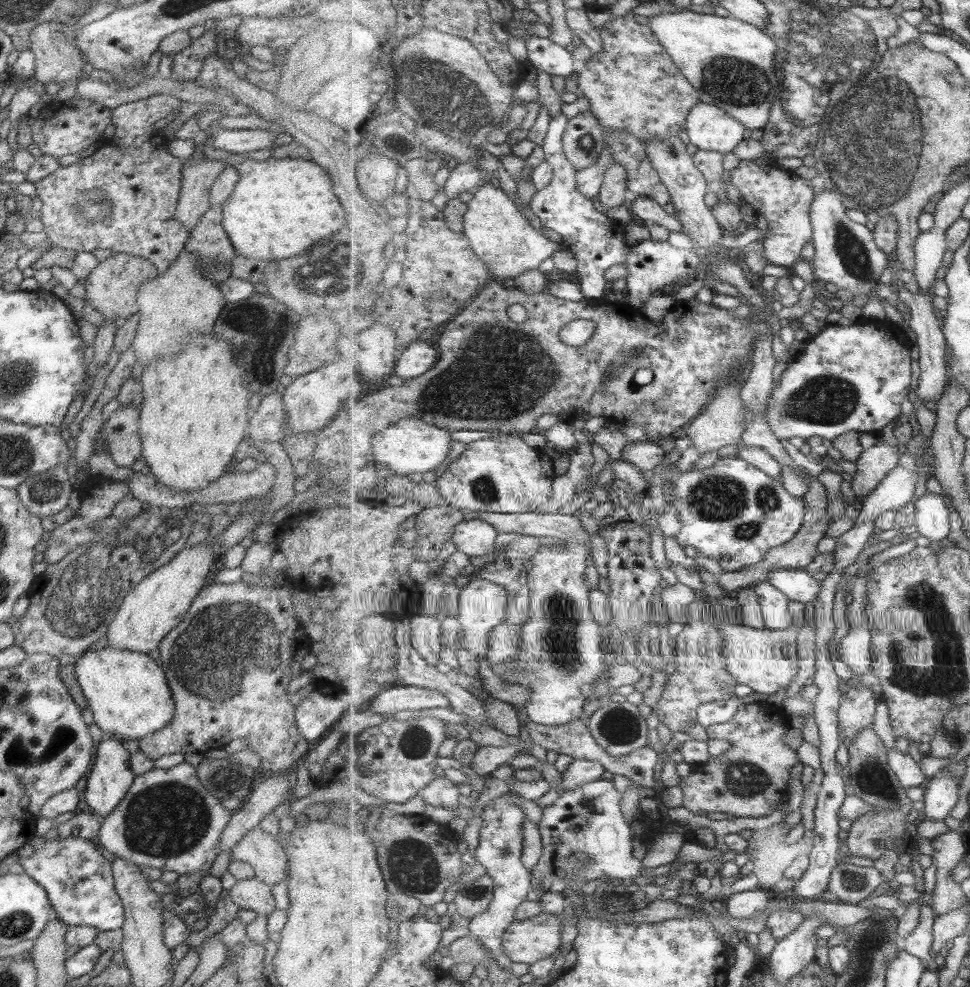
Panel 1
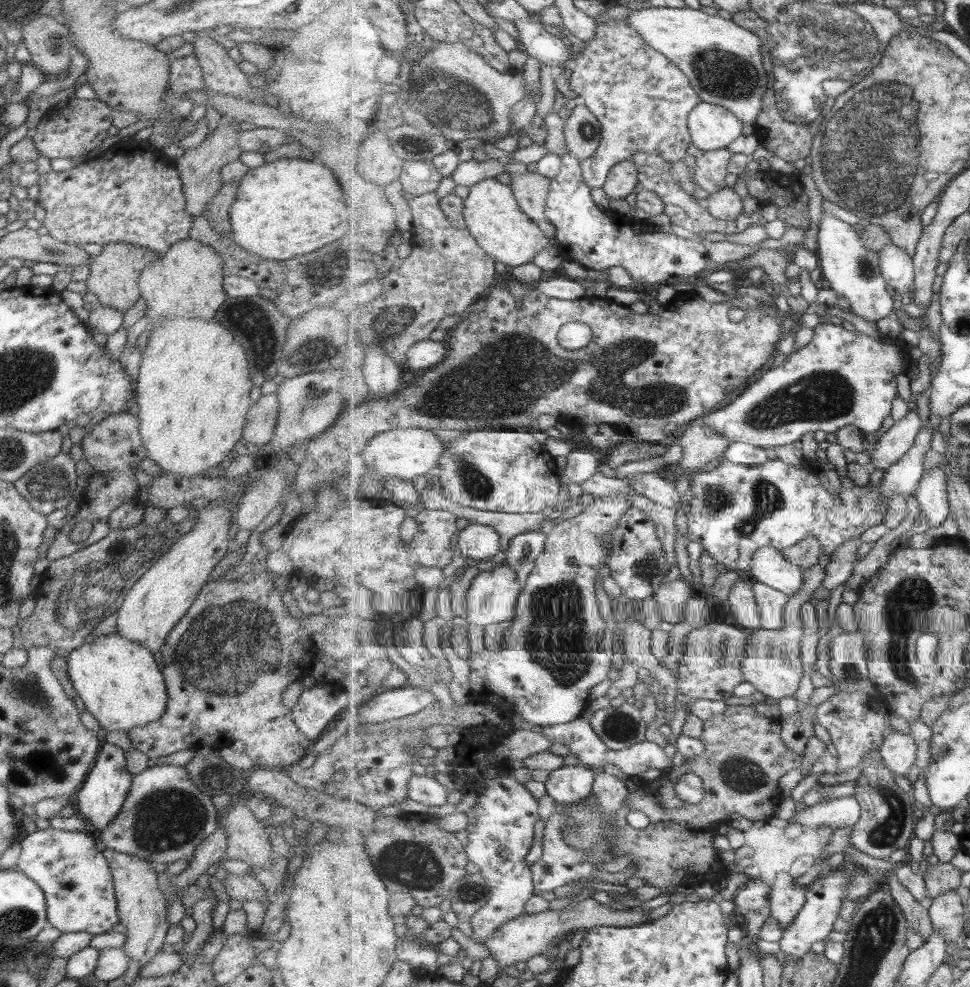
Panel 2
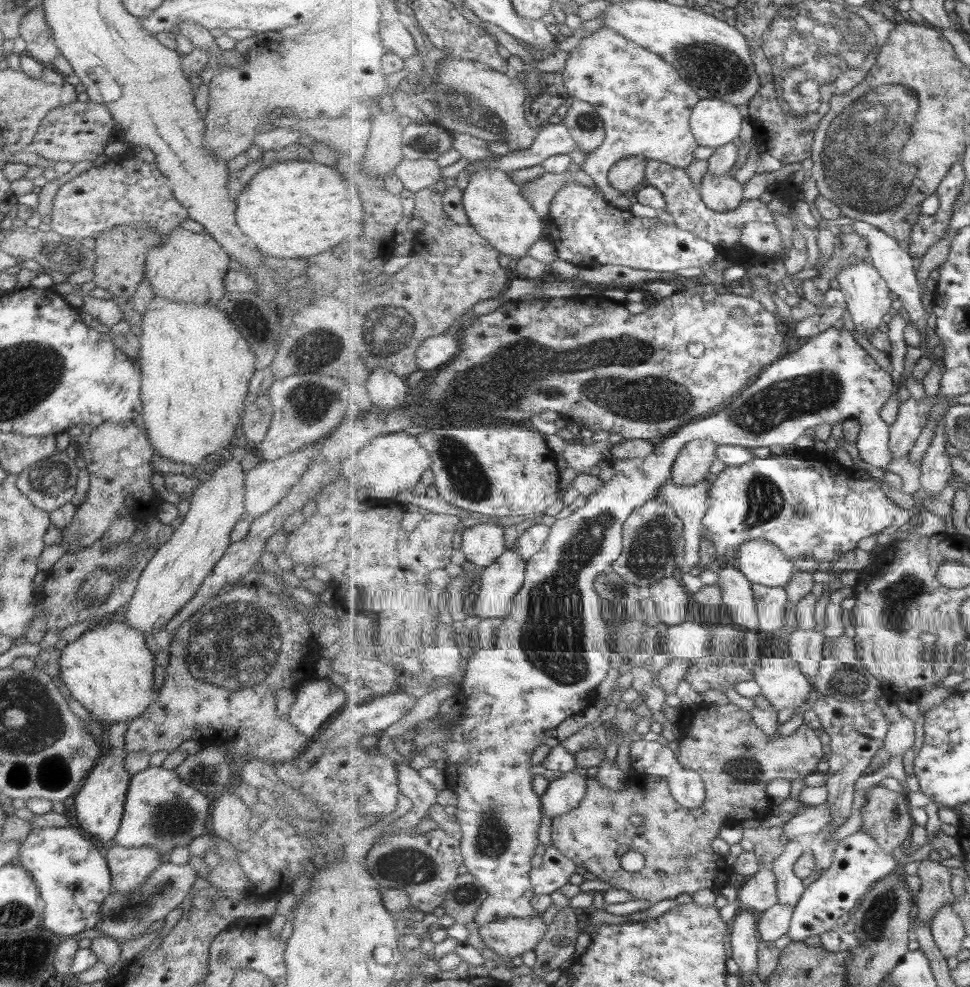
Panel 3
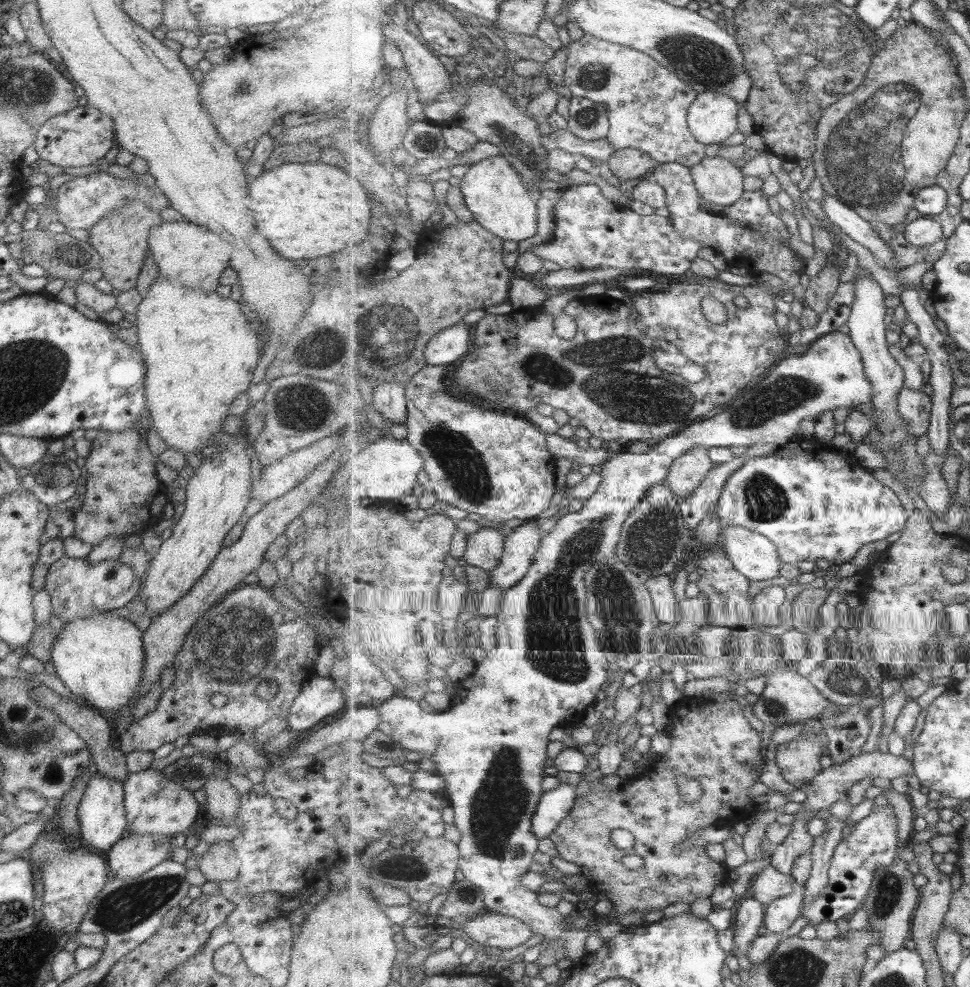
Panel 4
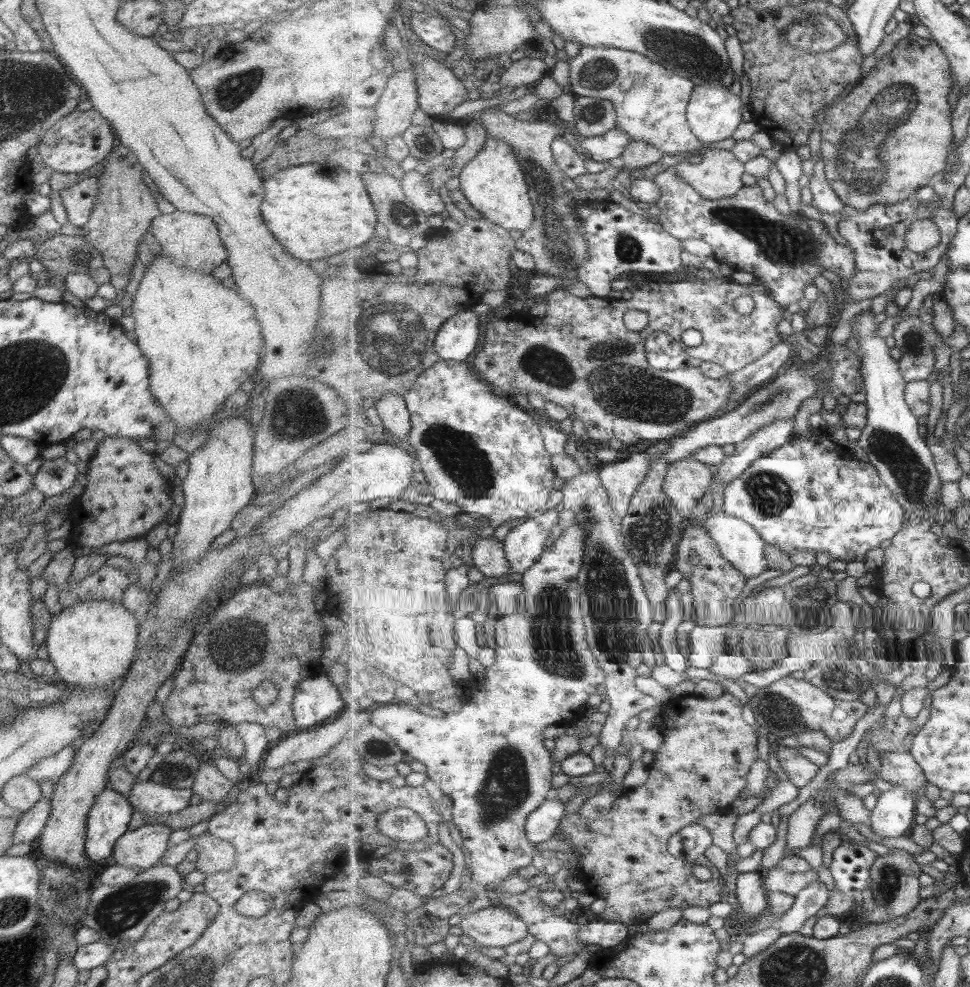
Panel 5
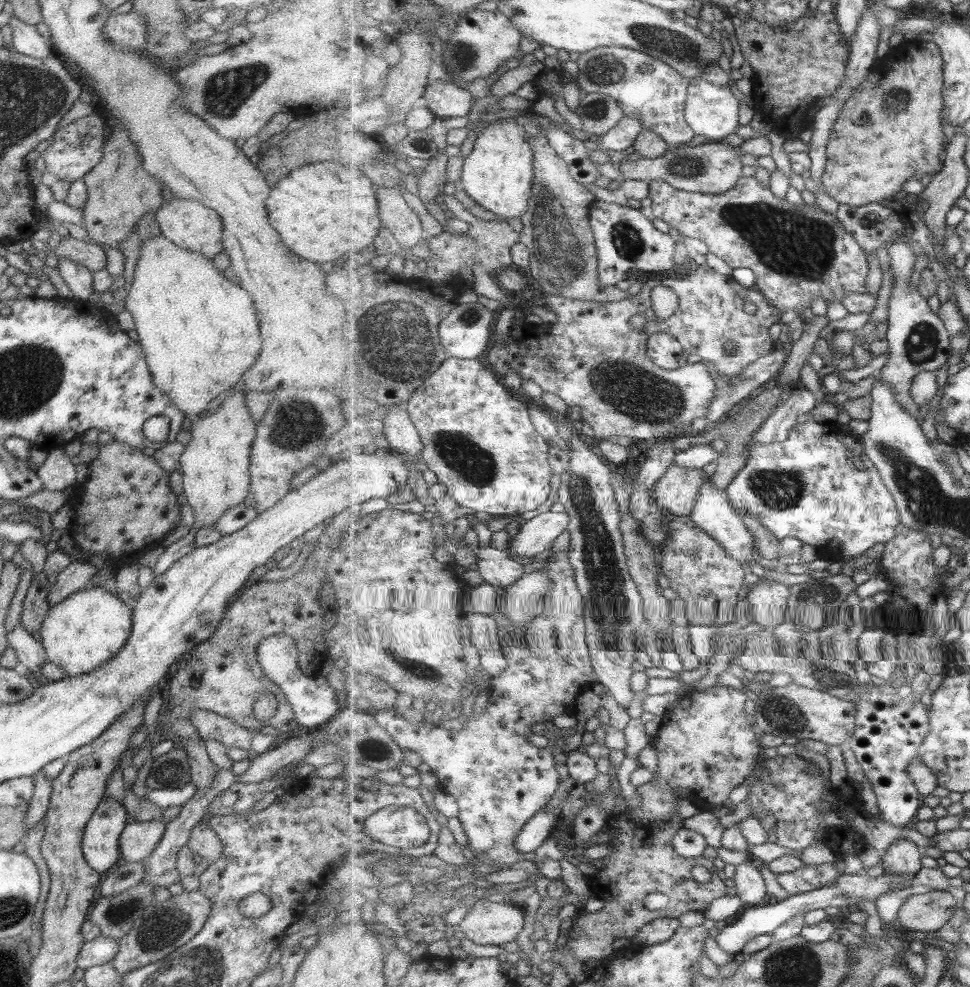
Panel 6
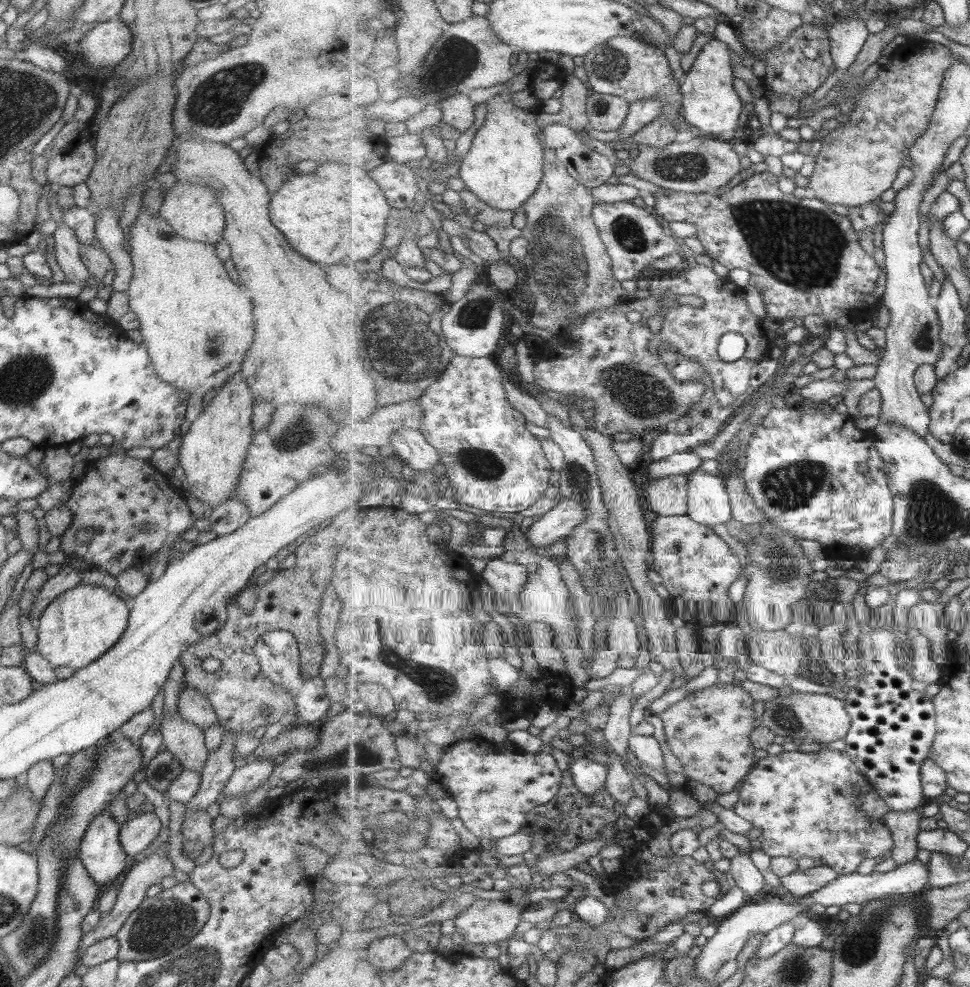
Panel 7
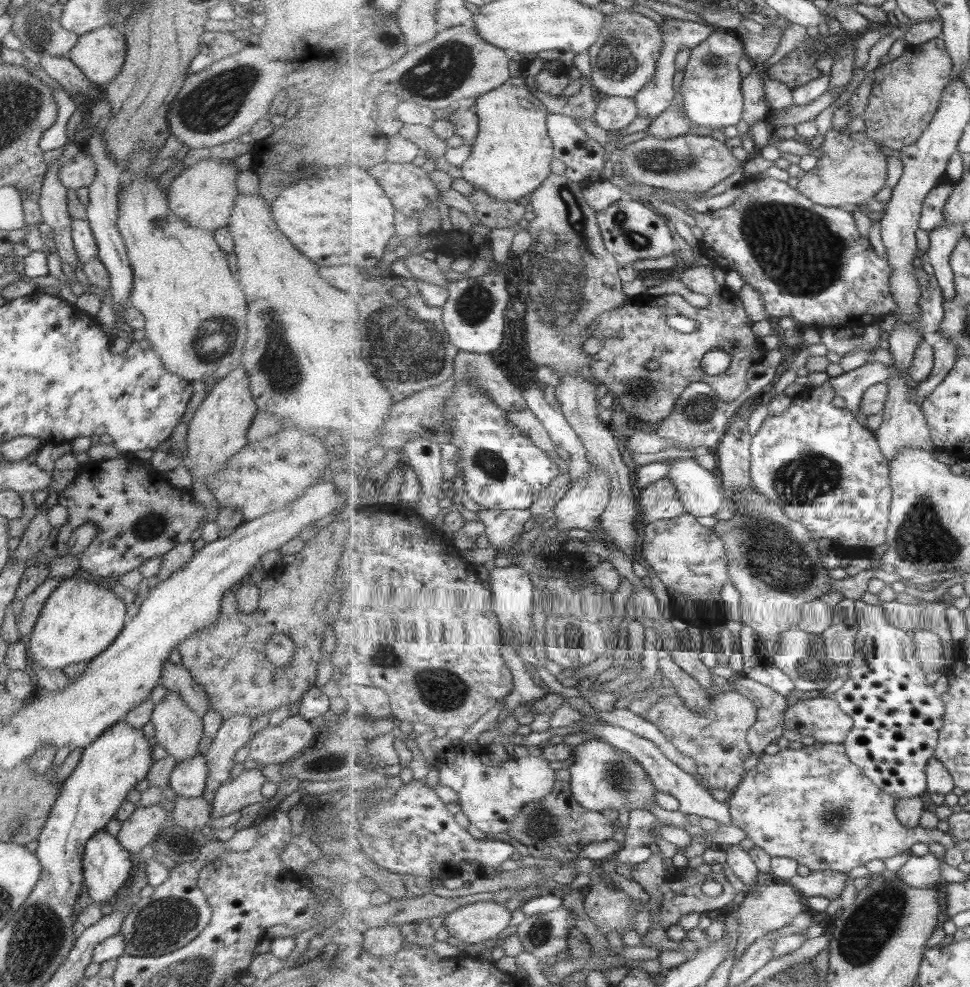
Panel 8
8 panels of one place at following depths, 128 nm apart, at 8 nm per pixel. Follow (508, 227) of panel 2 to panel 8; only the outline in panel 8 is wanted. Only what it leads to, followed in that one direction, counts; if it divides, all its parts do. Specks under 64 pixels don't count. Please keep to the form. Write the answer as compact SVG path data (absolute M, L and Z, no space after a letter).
M522 76L511 77L503 86L481 95L475 102L480 132L473 153L461 167L463 179L475 190L517 202L535 193L551 177L555 148L550 136L545 104L531 94Z

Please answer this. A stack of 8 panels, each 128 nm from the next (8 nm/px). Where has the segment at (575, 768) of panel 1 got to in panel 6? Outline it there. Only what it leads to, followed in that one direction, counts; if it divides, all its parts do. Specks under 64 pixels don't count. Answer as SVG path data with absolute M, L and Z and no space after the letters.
M539 811L525 823L521 834L516 838L516 849L523 854L535 852L543 844L543 840L547 840L557 821L552 812Z

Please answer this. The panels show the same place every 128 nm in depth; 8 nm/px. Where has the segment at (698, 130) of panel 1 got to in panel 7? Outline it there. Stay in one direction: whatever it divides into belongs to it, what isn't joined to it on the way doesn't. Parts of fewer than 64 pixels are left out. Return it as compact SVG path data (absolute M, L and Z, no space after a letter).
M713 38L700 50L693 68L684 75L683 84L680 86L683 113L687 122L699 129L703 135L719 136L737 130L739 126L745 103L741 102L735 90L734 63L731 48L725 42Z

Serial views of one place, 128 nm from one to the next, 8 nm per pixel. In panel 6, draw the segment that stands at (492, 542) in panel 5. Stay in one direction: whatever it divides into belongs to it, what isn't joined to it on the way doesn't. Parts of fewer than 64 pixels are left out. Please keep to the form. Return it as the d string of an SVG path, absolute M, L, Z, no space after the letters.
M490 546L479 547L477 553L479 572L485 582L507 589L526 574L523 564L509 556L507 550L498 550Z

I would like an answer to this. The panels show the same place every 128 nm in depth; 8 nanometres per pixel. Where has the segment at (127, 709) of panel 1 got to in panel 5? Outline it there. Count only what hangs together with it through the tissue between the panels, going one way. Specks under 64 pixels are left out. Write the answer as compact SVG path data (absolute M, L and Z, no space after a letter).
M84 600L62 608L57 616L51 617L49 630L45 635L45 650L48 662L55 668L61 684L81 686L81 688L103 688L113 690L113 682L122 680L131 664L136 660L135 653L142 645L138 642L139 624L120 602L110 600Z

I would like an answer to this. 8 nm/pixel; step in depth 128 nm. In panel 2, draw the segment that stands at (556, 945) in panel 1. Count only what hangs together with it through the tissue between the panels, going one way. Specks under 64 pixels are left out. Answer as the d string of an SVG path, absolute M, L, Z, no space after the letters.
M592 897L577 903L568 905L562 911L544 911L536 914L524 914L506 922L494 934L485 940L490 948L492 957L497 960L497 966L513 966L515 962L529 960L532 956L543 954L544 950L553 942L553 939L560 934L565 934L585 926L587 930L593 928L632 927L639 926L651 921L647 916L650 910L644 911L640 908L625 910L617 906L604 906Z

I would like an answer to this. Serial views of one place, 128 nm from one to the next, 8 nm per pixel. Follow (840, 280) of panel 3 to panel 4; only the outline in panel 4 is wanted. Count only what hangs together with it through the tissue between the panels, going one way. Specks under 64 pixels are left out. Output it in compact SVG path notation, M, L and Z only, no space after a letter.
M872 276L856 277L854 281L857 297L847 325L854 345L861 351L865 372L870 377L874 388L874 397L870 402L874 410L871 417L874 428L860 443L852 440L847 446L842 446L840 449L845 456L853 456L859 445L870 444L883 455L886 460L885 469L904 486L908 495L910 497L914 494L919 495L929 470L926 469L926 458L924 459L918 451L918 438L909 432L907 422L903 420L900 413L900 392L906 386L906 372L893 356L893 350L887 342L887 330L885 328L887 328L890 320L885 314L887 312L887 307L883 301L885 293L883 293L883 287Z

